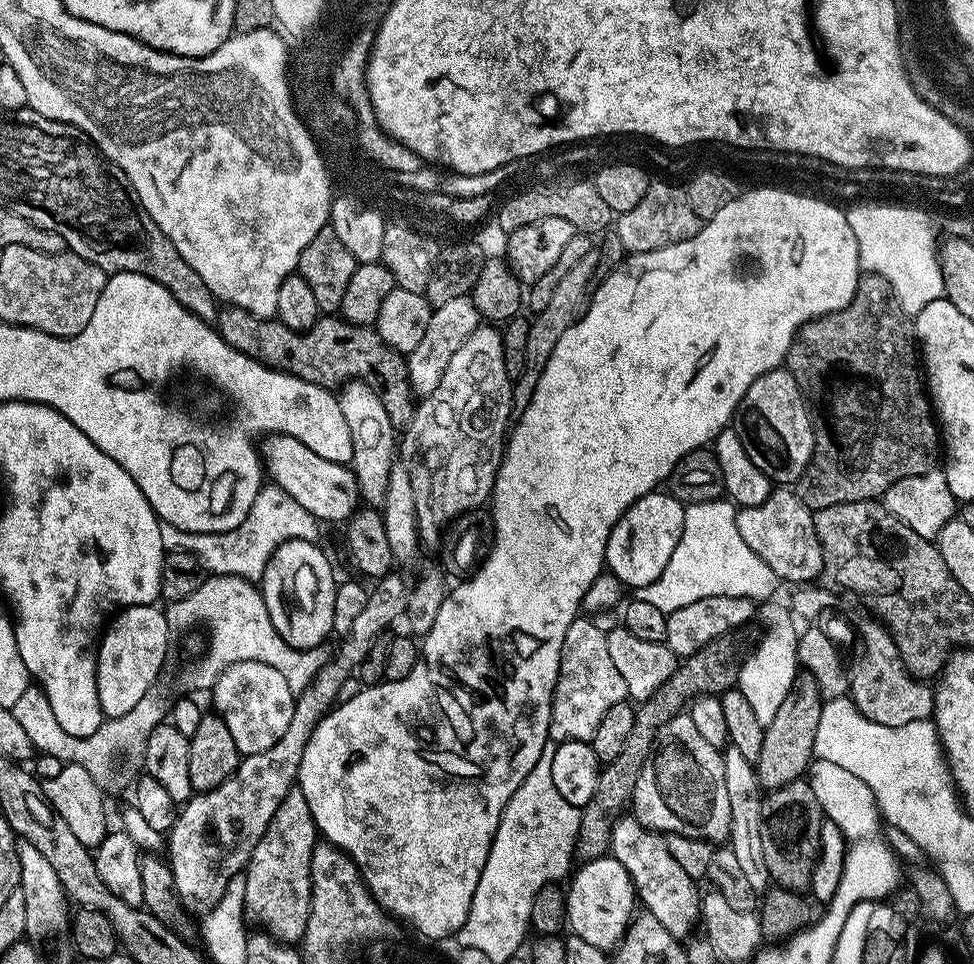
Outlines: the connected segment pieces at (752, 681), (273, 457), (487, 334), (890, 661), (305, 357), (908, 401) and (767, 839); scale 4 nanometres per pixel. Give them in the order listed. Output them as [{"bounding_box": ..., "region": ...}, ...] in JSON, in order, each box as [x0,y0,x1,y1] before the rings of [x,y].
[{"bounding_box":[738,611,798,726],"region":[[[791,611],[776,612],[772,616],[772,625],[768,633],[760,640],[760,645],[752,653],[743,657],[740,666],[740,678],[738,687],[742,694],[746,694],[746,700],[754,709],[754,714],[760,719],[761,724],[767,726],[782,705],[792,683],[798,673],[798,661],[796,659],[796,641],[798,628],[792,625],[794,616]]]},{"bounding_box":[262,434,361,524],"region":[[[268,434],[263,437],[262,467],[275,487],[286,490],[298,506],[310,510],[315,520],[336,524],[346,522],[361,507],[356,476],[347,463],[339,464],[324,458],[320,450],[311,448],[291,434]]]},{"bounding_box":[398,322,514,549],"region":[[[484,322],[462,342],[462,346],[450,358],[437,388],[415,405],[412,419],[407,421],[405,427],[408,429],[405,432],[403,429],[398,440],[398,460],[410,474],[410,483],[414,488],[414,506],[417,508],[419,543],[425,549],[435,549],[445,528],[462,513],[489,503],[492,487],[496,484],[496,471],[500,469],[500,462],[504,459],[506,433],[514,416],[513,383],[513,377],[506,370],[501,329],[491,328]]]},{"bounding_box":[850,615,936,728],"region":[[[871,615],[868,616],[860,616],[854,620],[859,639],[862,642],[864,639],[864,653],[856,668],[854,664],[850,672],[850,699],[856,703],[856,708],[863,716],[882,726],[897,728],[906,726],[906,722],[929,719],[936,706],[933,689],[909,672],[887,627]]]},{"bounding_box":[214,306,394,390],"region":[[[224,306],[221,309],[220,317],[214,320],[214,324],[231,348],[254,358],[259,364],[301,376],[319,388],[332,390],[353,378],[373,378],[383,366],[391,367],[394,362],[392,349],[381,342],[371,327],[349,324],[339,315],[325,315],[310,331],[295,332],[290,330],[290,326],[272,318],[255,316],[244,308]]]},{"bounding_box":[790,274,942,510],"region":[[[864,274],[860,277],[860,285],[856,288],[852,301],[845,308],[837,312],[831,312],[828,316],[817,316],[816,319],[808,321],[792,342],[790,353],[790,364],[795,369],[795,378],[803,392],[805,401],[813,404],[821,412],[820,420],[824,423],[824,428],[828,431],[828,436],[832,440],[817,439],[812,460],[808,463],[808,468],[803,472],[798,481],[798,495],[807,508],[813,510],[825,508],[826,506],[838,506],[846,502],[862,502],[863,500],[876,500],[883,497],[894,482],[902,478],[911,476],[921,476],[933,471],[937,467],[936,459],[942,456],[942,432],[938,427],[938,421],[934,415],[934,409],[930,403],[930,397],[926,391],[925,381],[922,379],[922,368],[918,363],[918,345],[916,343],[916,333],[914,324],[909,317],[904,315],[904,311],[896,303],[896,298],[892,294],[892,287],[886,283],[881,276]]]},{"bounding_box":[762,779,826,893],"region":[[[807,779],[769,791],[762,799],[762,854],[766,854],[769,877],[779,887],[803,893],[811,885],[812,871],[820,851],[820,832],[826,817]]]}]

